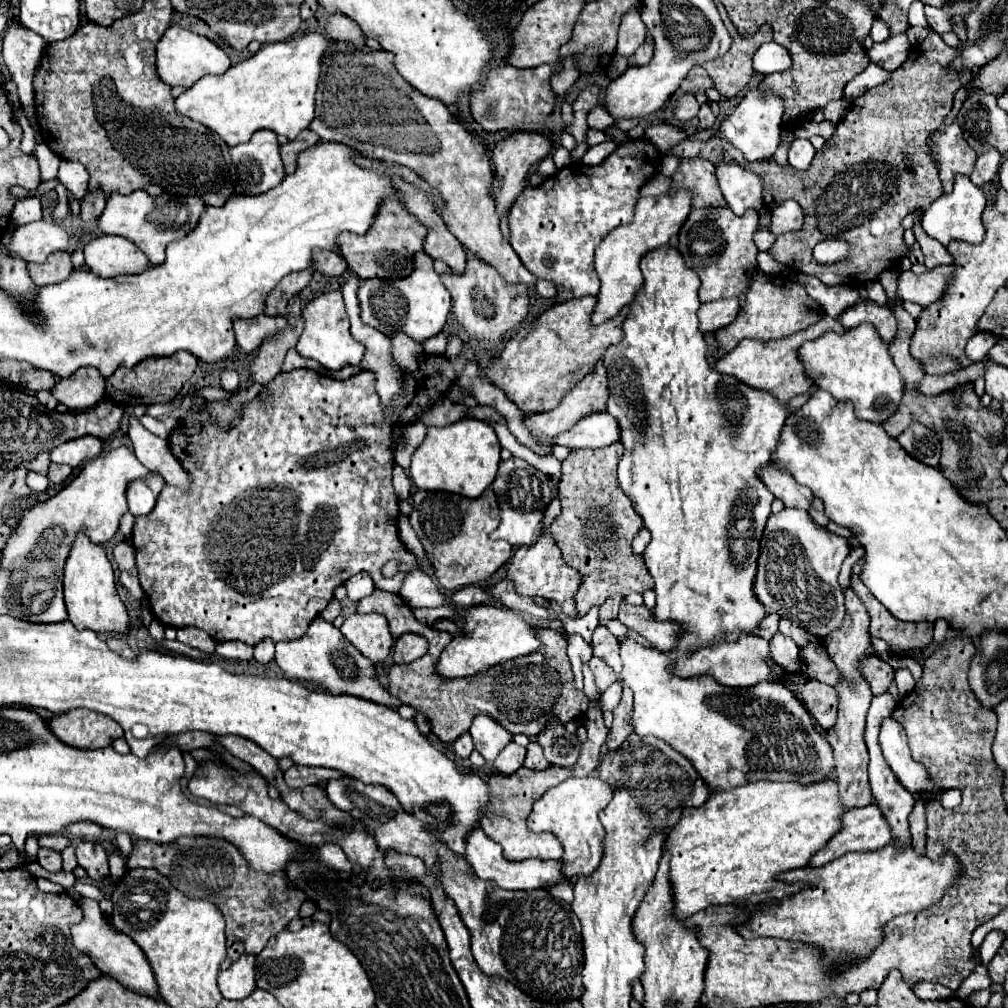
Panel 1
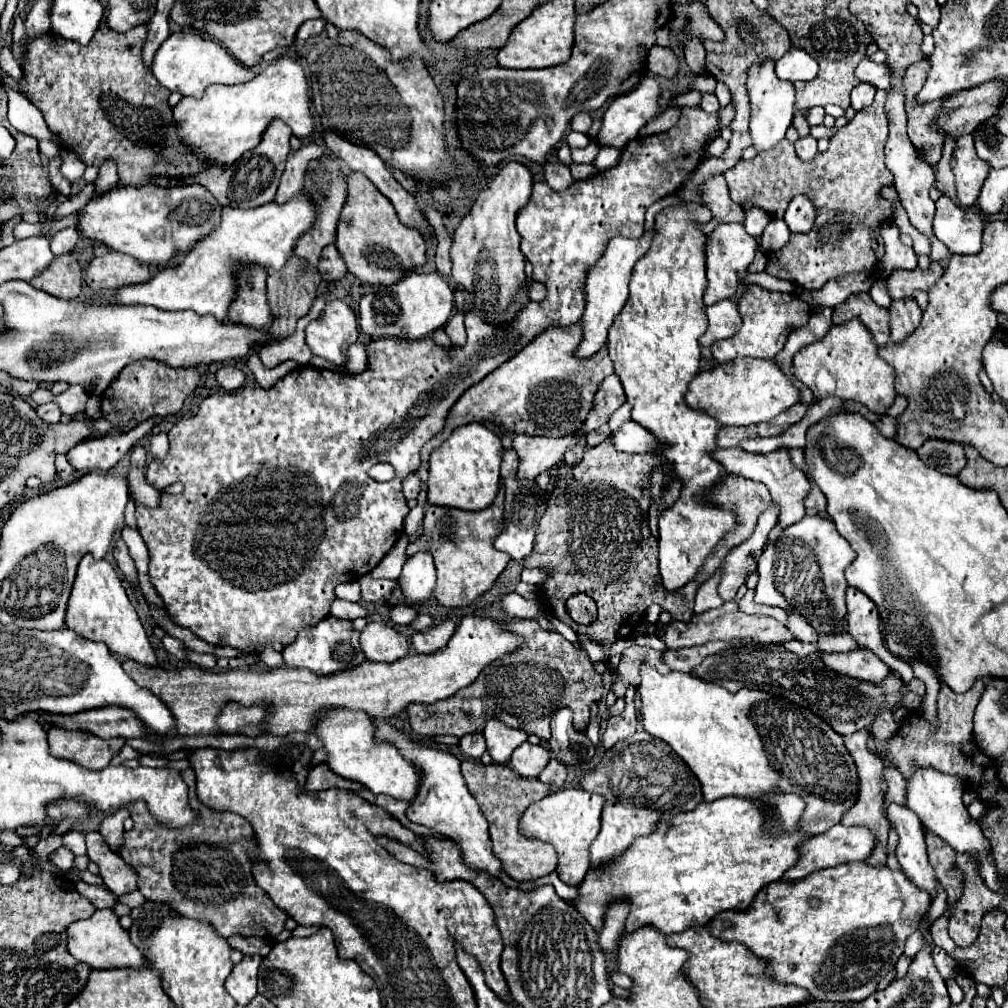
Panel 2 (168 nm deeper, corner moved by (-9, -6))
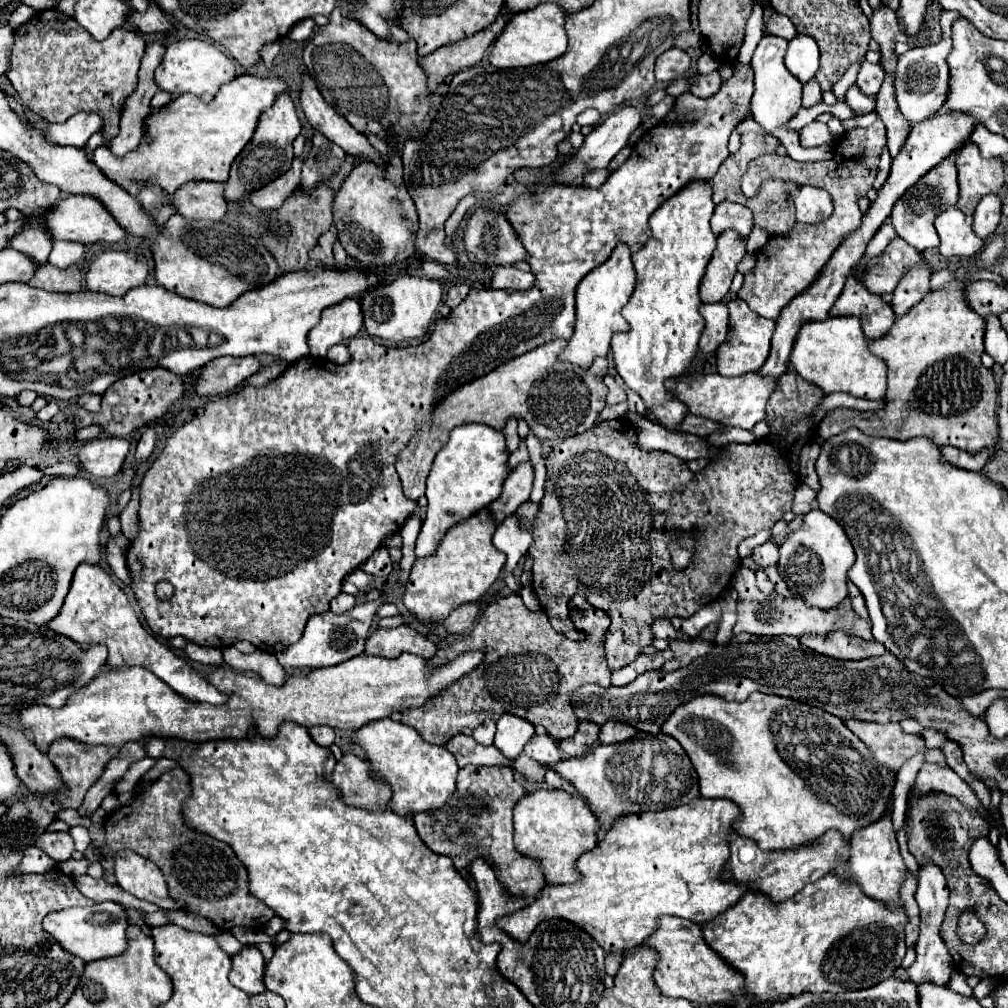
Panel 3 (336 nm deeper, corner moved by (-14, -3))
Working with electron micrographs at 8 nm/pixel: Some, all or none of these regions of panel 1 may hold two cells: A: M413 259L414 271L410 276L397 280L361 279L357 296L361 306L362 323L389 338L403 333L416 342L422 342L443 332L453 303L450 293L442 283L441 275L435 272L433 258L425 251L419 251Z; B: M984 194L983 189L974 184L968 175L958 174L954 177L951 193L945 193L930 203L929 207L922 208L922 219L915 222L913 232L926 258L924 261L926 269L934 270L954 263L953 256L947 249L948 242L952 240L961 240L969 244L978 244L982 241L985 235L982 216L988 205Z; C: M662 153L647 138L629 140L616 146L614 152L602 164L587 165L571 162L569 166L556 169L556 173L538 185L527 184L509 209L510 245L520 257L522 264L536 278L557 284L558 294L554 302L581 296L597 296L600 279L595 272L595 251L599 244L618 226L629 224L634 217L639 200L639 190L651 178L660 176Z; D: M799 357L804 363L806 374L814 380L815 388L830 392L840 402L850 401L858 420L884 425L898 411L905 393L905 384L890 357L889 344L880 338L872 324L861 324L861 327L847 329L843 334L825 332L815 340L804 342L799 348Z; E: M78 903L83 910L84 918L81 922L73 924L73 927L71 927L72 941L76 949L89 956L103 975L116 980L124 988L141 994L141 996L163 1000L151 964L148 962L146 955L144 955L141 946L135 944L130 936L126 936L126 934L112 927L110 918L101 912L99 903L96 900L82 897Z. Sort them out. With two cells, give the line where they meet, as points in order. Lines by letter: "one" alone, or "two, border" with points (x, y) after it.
A: one
B: two, border (921, 221), (920, 226), (946, 247)
C: one
D: one
E: one

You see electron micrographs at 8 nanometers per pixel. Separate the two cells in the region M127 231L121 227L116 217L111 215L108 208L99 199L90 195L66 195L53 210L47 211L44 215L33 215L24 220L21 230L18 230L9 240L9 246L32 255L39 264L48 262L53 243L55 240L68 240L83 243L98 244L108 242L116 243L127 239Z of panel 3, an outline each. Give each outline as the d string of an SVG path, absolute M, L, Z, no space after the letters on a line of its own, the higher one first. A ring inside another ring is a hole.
M66 195L59 200L53 210L44 214L44 218L47 229L55 240L77 241L90 246L89 243L96 243L96 241L98 244L125 241L128 236L127 231L121 227L116 217L111 215L108 208L99 199L92 198L90 195Z
M33 215L24 220L21 230L9 240L9 246L32 255L37 263L44 264L48 262L54 242L44 215Z

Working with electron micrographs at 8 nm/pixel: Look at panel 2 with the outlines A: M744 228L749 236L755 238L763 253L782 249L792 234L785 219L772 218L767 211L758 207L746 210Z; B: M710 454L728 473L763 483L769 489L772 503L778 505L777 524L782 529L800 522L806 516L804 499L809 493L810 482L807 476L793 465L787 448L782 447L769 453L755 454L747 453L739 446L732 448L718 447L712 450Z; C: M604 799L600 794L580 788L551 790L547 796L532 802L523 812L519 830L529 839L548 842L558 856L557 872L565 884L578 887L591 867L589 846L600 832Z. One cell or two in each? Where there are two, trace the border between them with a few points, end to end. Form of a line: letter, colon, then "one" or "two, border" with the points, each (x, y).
A: two, border (772, 218), (762, 231), (760, 247)
B: one
C: one

